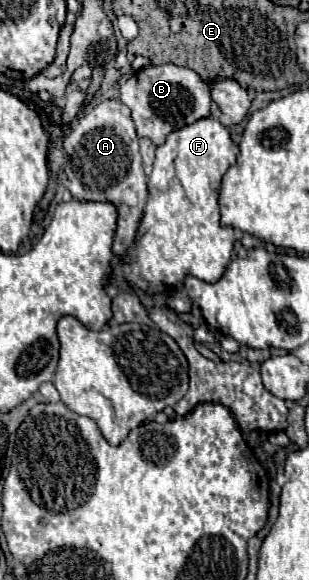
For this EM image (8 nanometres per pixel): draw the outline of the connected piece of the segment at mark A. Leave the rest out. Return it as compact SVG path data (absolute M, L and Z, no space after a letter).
M107 100L97 104L91 112L75 120L71 134L63 144L69 154L67 190L73 198L83 202L109 202L117 208L117 228L113 240L113 254L123 256L135 240L143 206L147 202L147 178L139 154L139 138L131 120L131 112L119 100Z

